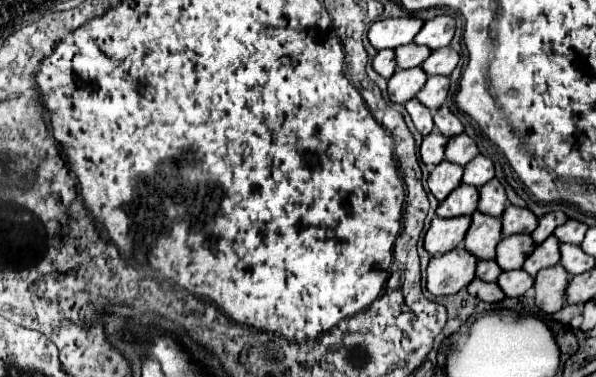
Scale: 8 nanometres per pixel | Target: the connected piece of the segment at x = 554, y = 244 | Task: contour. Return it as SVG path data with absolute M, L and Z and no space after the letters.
M548 237L544 243L540 243L534 253L526 259L524 263L524 271L530 273L532 277L546 267L552 267L560 263L560 241L556 237Z

